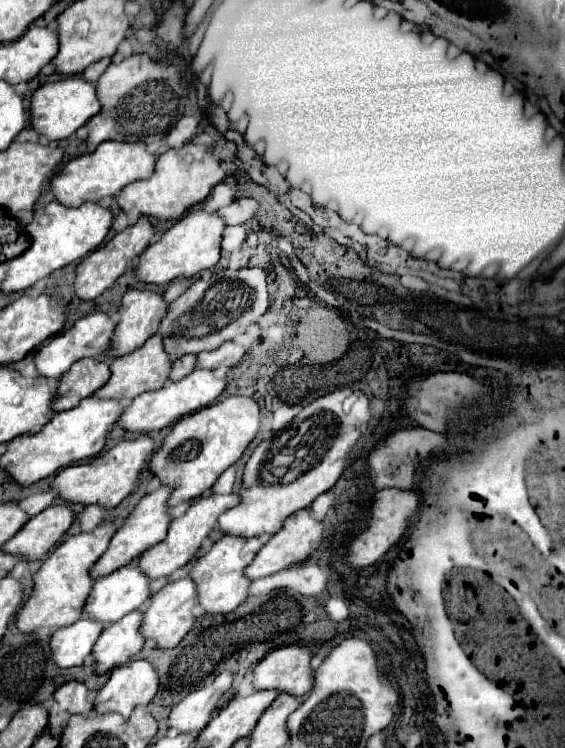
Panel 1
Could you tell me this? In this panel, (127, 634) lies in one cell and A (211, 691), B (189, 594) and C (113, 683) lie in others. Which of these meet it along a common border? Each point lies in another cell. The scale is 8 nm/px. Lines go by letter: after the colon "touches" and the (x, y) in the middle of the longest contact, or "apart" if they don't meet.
A: apart
B: touches (143, 624)
C: touches (121, 663)

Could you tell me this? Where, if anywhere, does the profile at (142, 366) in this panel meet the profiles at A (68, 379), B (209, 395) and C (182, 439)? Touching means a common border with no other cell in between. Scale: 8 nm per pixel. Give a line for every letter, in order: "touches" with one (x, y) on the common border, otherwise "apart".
A: touches (108, 378)
B: touches (147, 391)
C: apart

